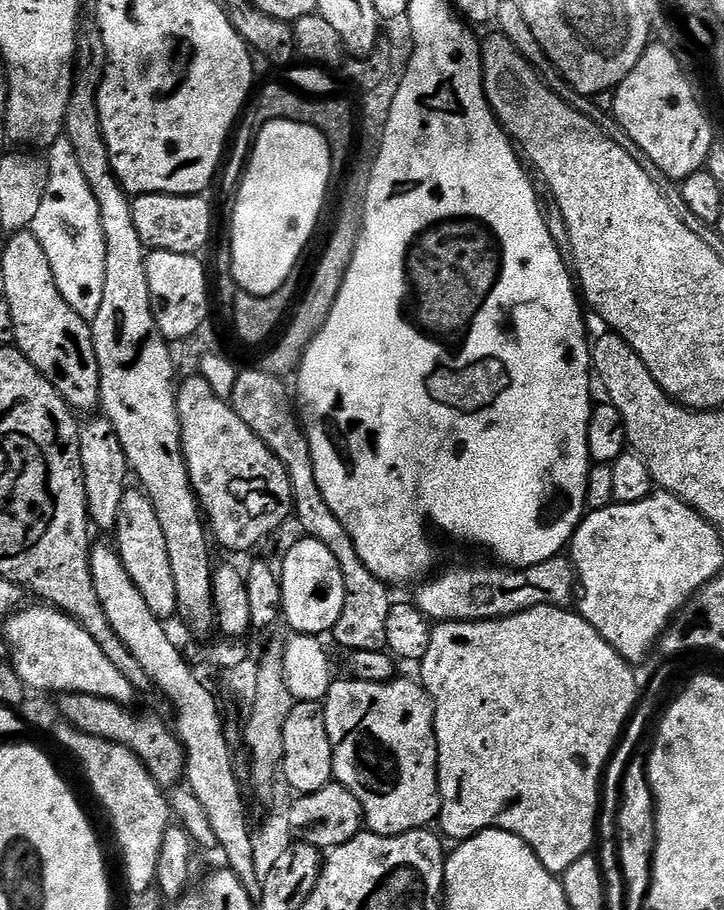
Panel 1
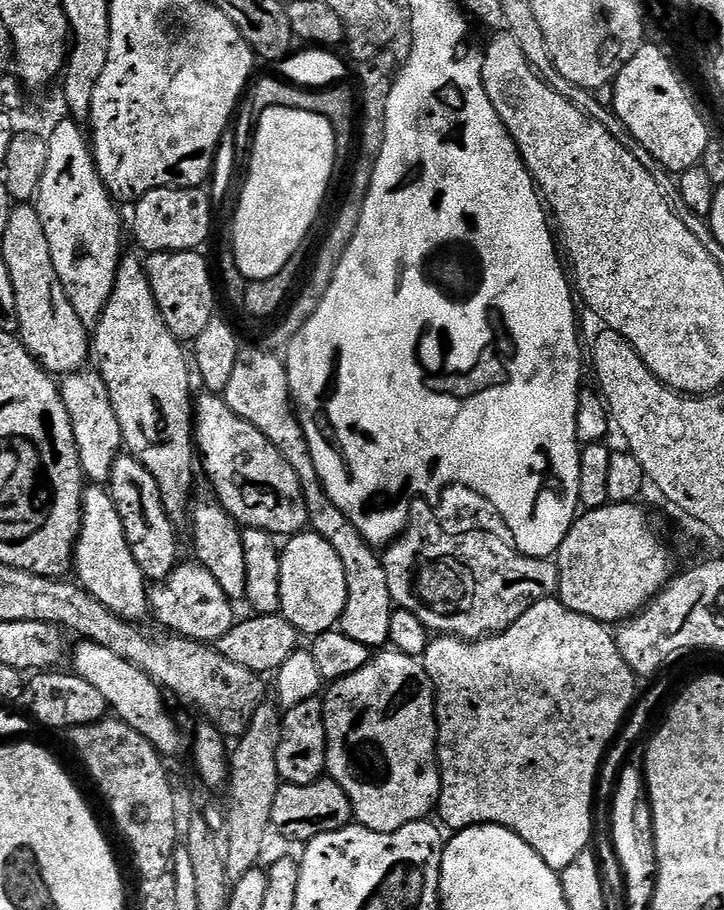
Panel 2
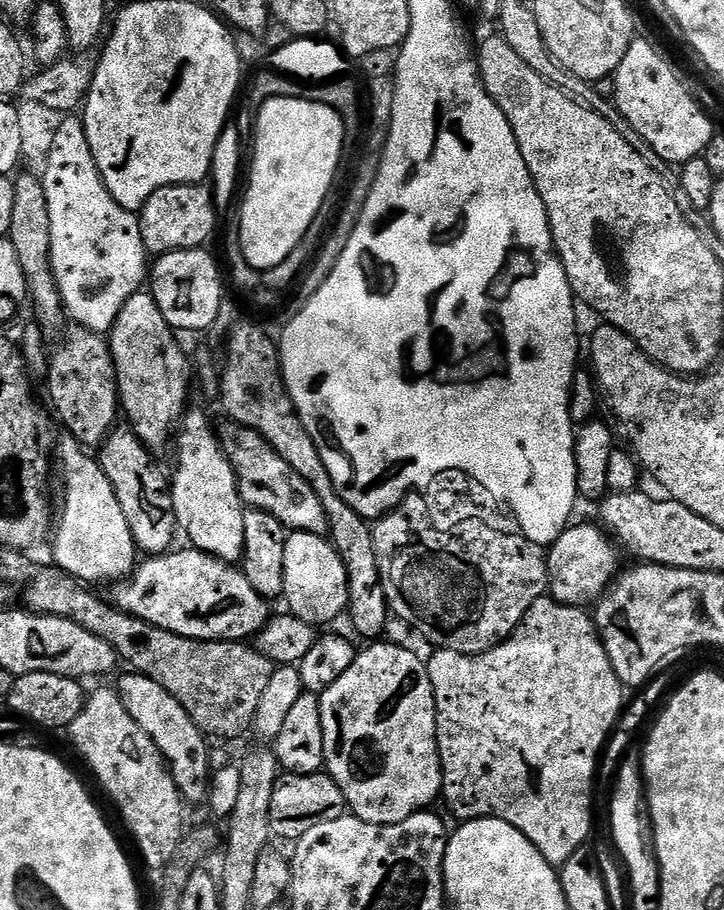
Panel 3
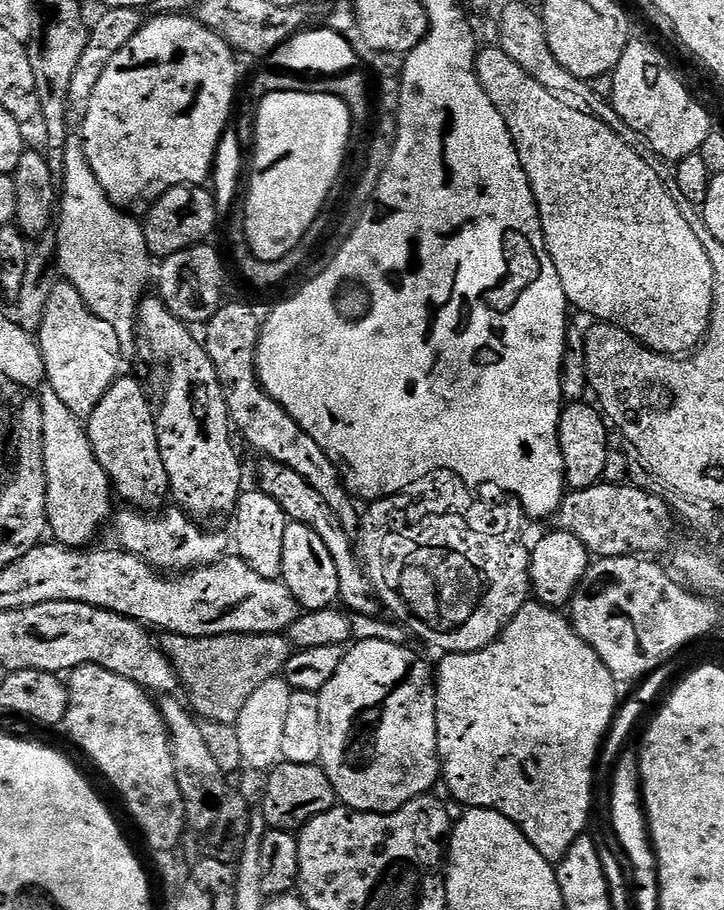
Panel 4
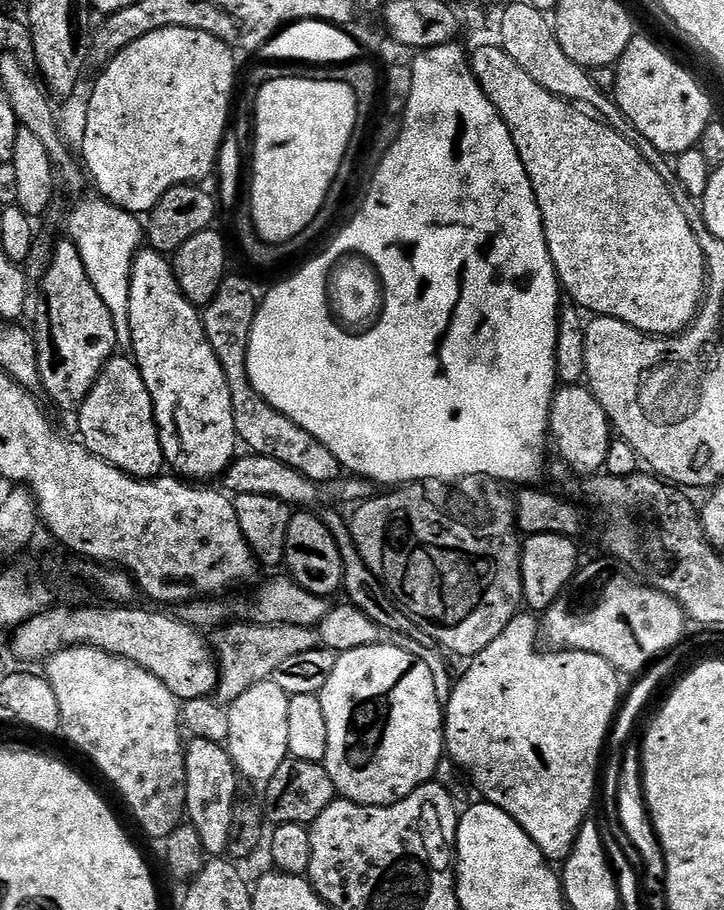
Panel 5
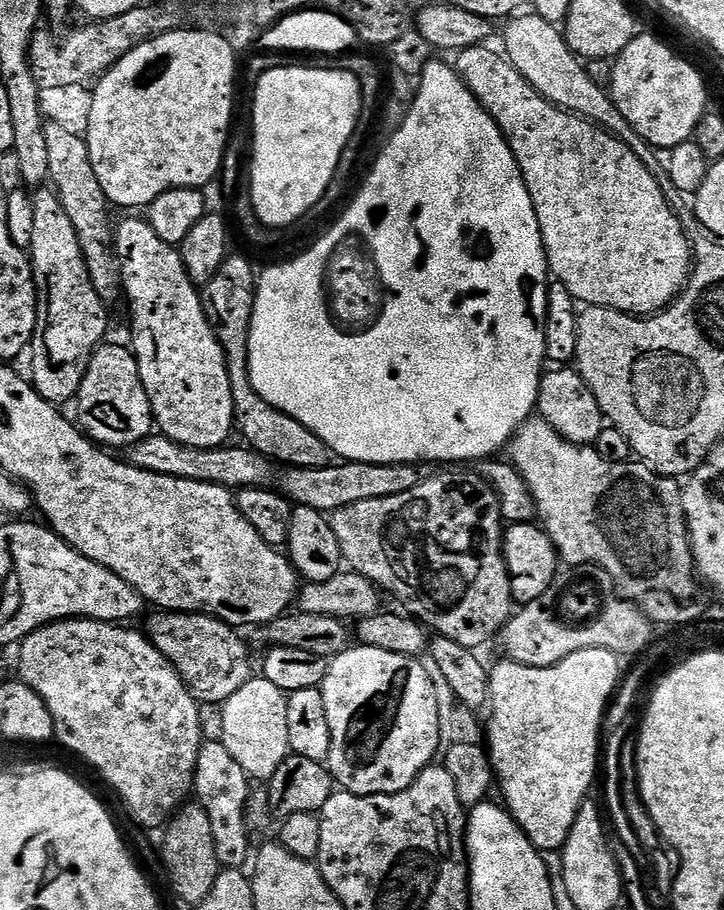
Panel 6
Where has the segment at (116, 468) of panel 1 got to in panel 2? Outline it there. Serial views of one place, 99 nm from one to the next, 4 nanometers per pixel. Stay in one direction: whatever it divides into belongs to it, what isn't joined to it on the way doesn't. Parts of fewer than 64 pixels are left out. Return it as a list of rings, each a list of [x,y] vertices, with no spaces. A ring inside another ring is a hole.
[[[85,370],[63,377],[59,389],[74,426],[74,442],[78,446],[78,458],[82,462],[85,477],[93,485],[107,485],[112,478],[114,462],[125,451],[122,426],[118,426],[118,414],[114,414],[110,390],[106,390],[106,382],[96,370]]]

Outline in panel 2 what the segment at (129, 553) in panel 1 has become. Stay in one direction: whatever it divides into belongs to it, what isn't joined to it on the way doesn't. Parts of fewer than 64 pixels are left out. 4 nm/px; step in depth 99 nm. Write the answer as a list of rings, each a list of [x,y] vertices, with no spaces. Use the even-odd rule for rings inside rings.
[[[121,454],[114,462],[114,470],[110,481],[112,501],[122,518],[122,530],[126,530],[126,542],[130,542],[130,550],[134,554],[134,562],[142,566],[144,579],[149,582],[163,582],[178,566],[176,560],[177,525],[166,514],[162,506],[162,496],[154,478],[142,462],[133,456]]]

